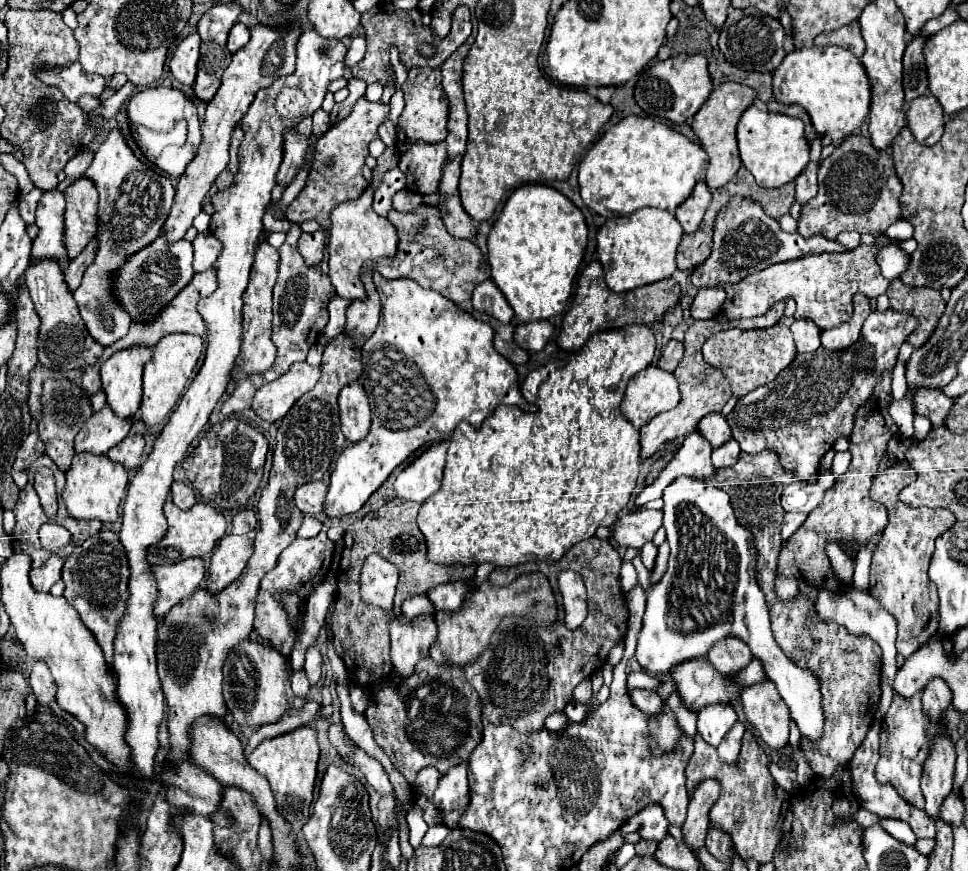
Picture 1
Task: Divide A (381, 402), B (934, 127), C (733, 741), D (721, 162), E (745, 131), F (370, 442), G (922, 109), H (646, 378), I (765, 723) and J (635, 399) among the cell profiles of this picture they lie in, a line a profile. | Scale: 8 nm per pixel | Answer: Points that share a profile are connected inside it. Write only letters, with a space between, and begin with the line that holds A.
A F
B G
C
D
E
H J
I

